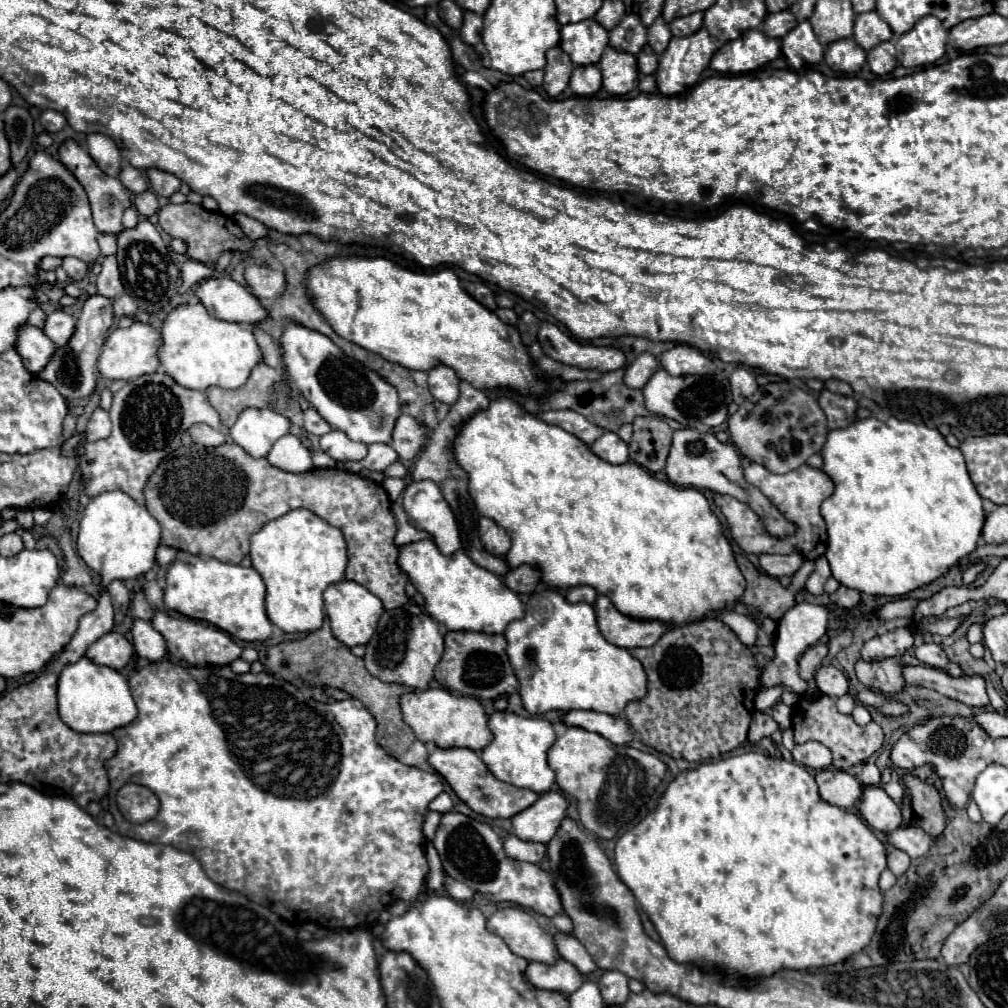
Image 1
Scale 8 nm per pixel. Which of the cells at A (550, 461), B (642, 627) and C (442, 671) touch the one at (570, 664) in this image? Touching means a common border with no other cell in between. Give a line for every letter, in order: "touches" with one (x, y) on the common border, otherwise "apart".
A: touches (556, 589)
B: touches (602, 634)
C: touches (506, 647)

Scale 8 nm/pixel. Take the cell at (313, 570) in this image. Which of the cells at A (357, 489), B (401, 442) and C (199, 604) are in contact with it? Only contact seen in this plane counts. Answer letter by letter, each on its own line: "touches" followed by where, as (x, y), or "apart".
A: touches (318, 517)
B: apart
C: touches (265, 596)

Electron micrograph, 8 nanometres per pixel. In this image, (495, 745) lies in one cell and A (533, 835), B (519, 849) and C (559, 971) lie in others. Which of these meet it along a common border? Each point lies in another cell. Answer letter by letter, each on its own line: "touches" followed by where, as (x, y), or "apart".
A: touches (545, 791)
B: apart
C: apart

